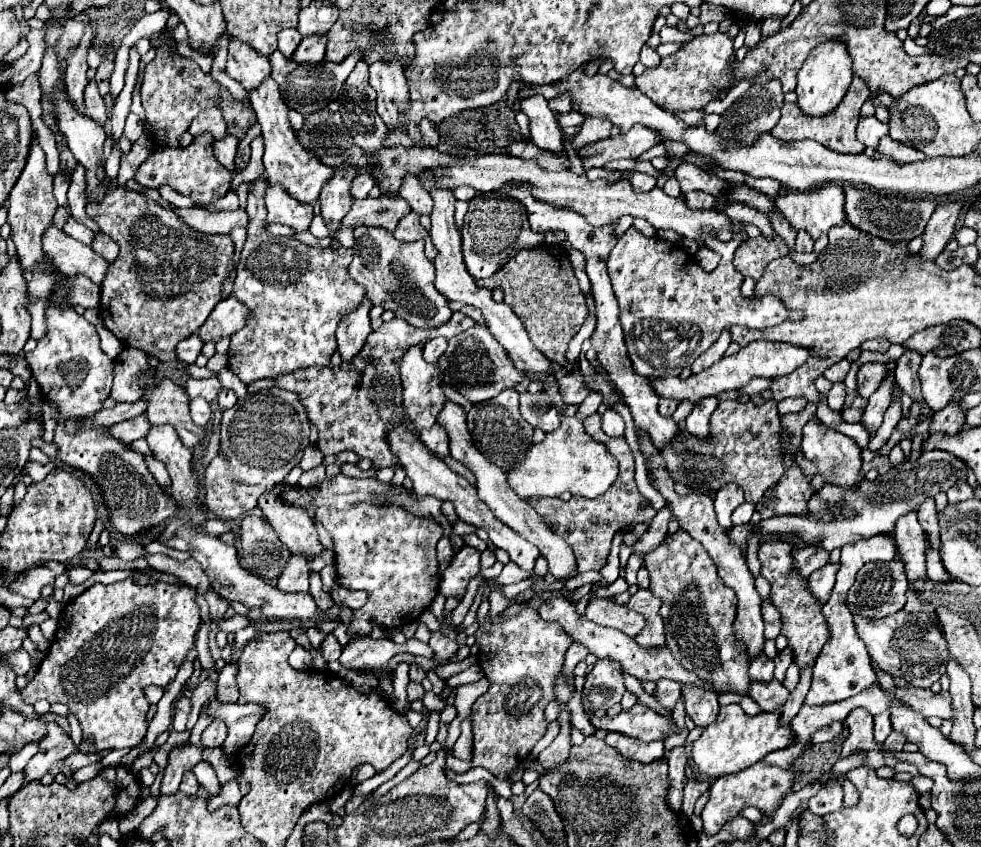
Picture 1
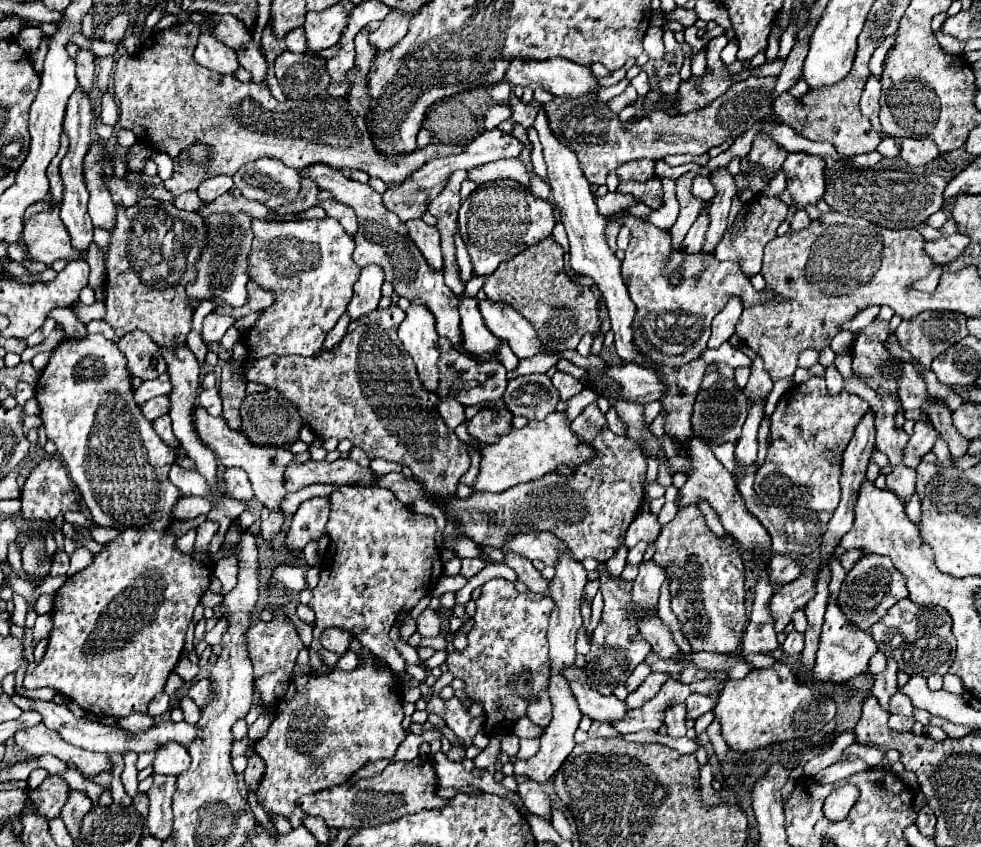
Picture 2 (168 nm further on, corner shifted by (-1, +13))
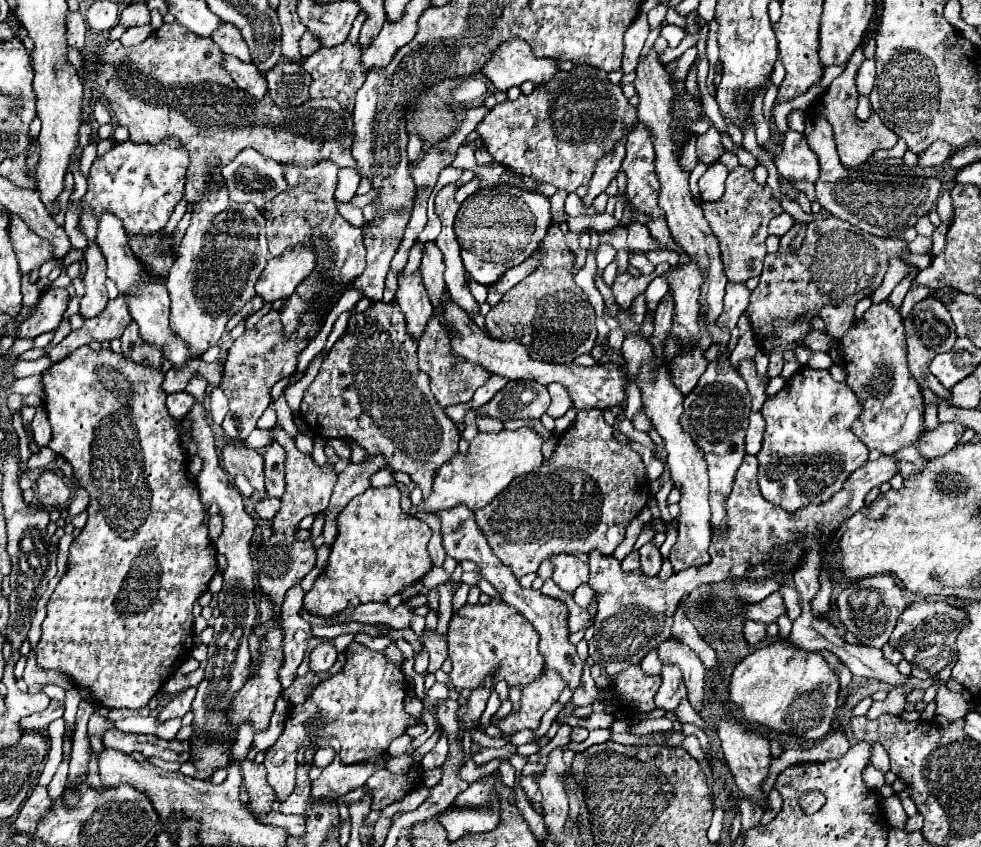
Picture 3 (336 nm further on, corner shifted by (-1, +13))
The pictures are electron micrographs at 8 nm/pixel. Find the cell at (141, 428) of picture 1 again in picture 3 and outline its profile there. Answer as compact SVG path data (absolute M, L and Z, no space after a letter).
M176 392L176 394L168 394L166 396L166 408L168 414L172 418L184 418L184 414L188 412L188 406L192 404L192 396L188 392Z

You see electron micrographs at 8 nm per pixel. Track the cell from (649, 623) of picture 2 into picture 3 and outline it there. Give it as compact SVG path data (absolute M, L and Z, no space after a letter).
M666 638L664 642L658 644L656 650L662 664L678 666L682 670L684 684L688 688L688 700L692 708L700 712L704 698L704 664L700 662L698 654L676 638Z

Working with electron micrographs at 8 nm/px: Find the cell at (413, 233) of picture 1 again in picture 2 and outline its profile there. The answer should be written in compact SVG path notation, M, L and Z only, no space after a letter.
M410 220L410 222L406 222L406 226L408 226L408 234L410 234L412 242L418 246L418 250L426 258L428 266L434 270L442 270L444 262L442 262L442 254L440 254L440 234L438 234L436 226L428 226L422 220Z

